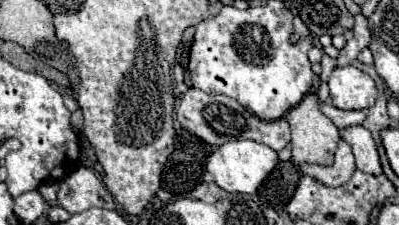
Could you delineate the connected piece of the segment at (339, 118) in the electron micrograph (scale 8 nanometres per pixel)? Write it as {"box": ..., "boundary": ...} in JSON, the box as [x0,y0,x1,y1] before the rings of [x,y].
{"box":[320,102,366,128],"boundary":[[[320,102],[320,110],[322,114],[326,114],[338,128],[346,128],[346,126],[356,126],[356,124],[362,124],[366,114],[364,112],[358,112],[358,110],[352,110],[352,112],[346,112],[346,110],[338,110],[334,108],[330,102]]]}

